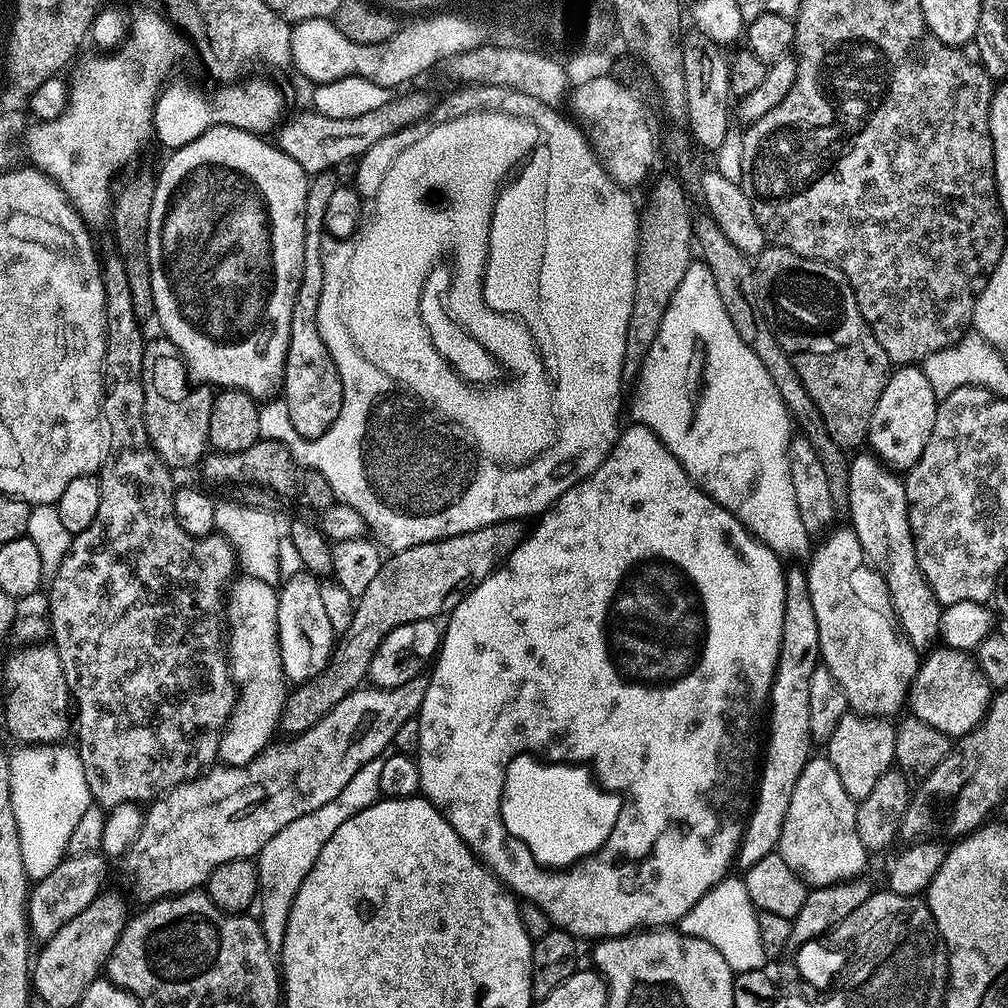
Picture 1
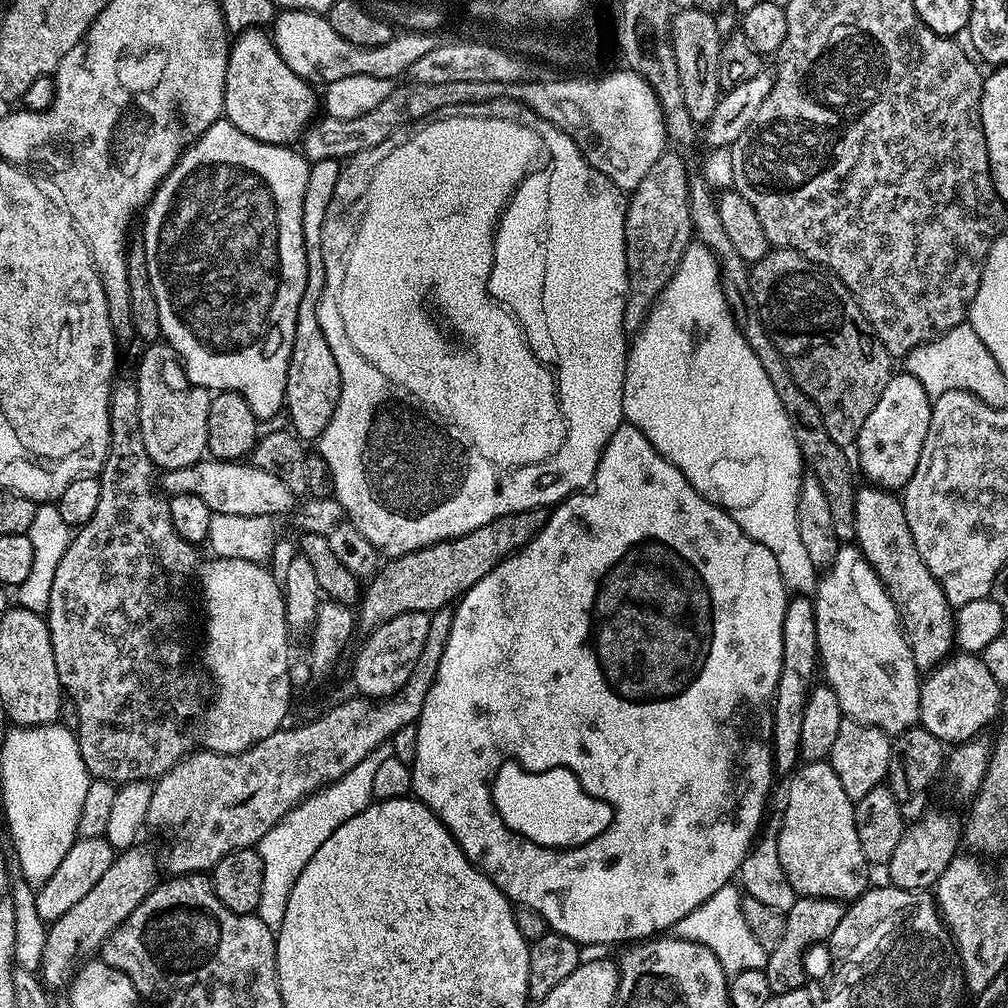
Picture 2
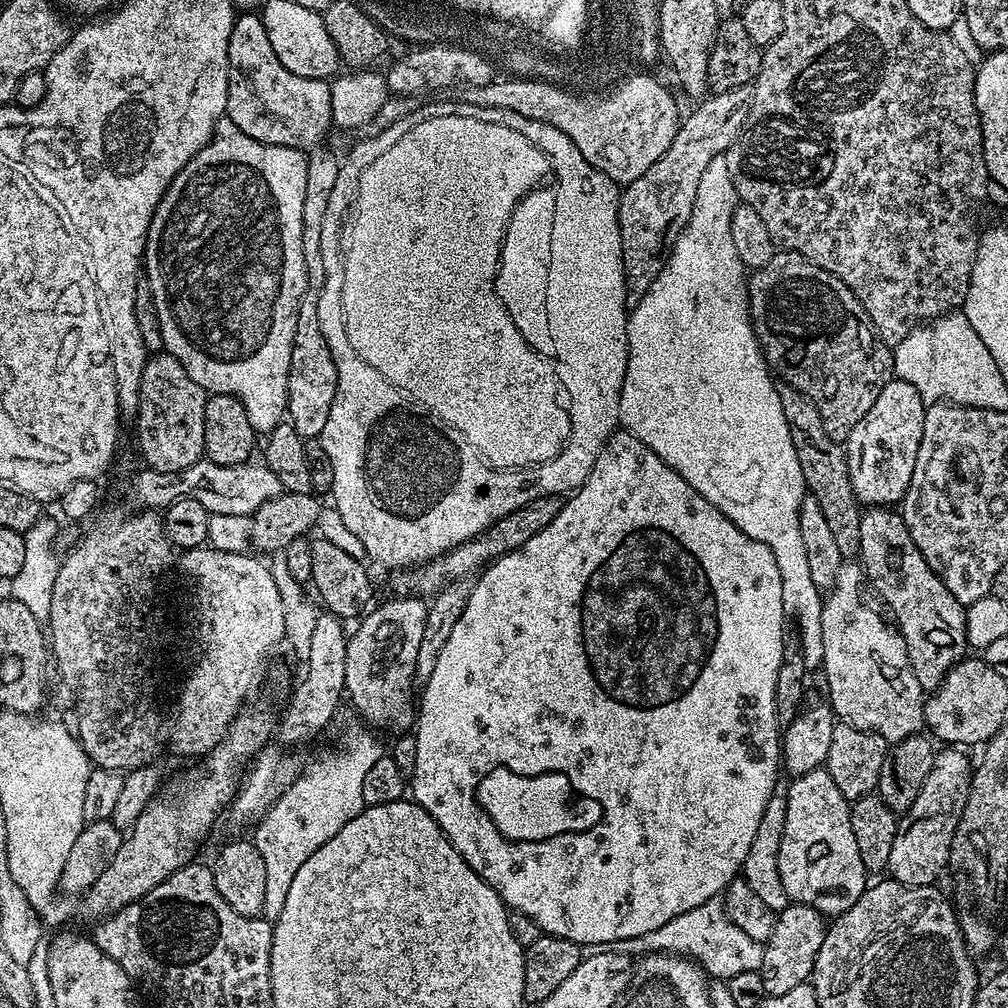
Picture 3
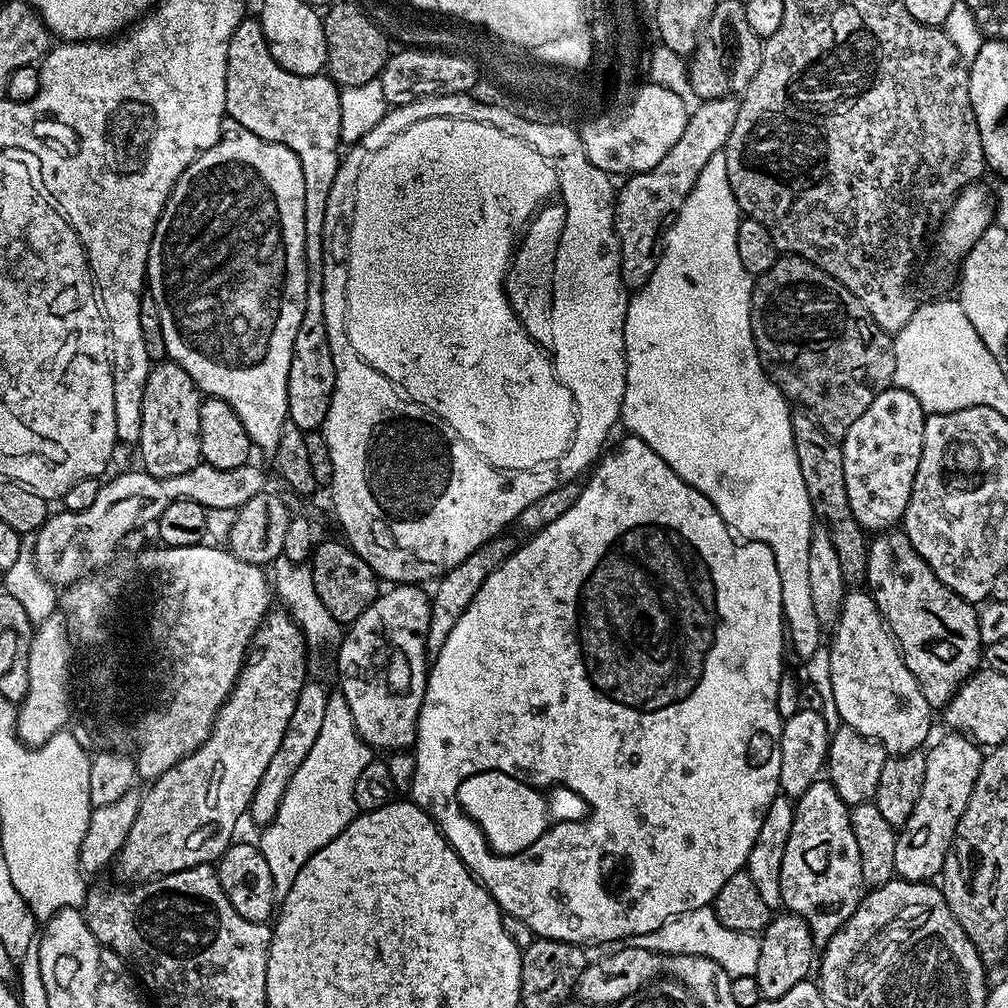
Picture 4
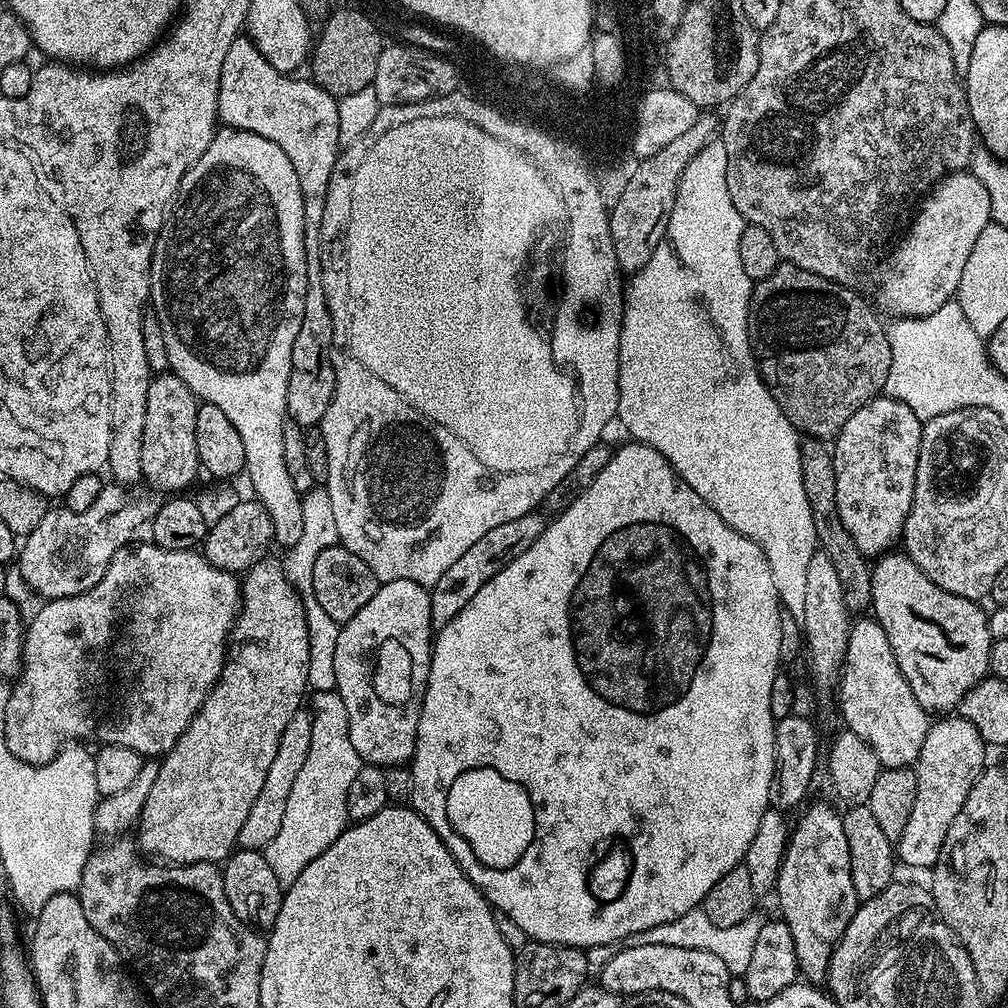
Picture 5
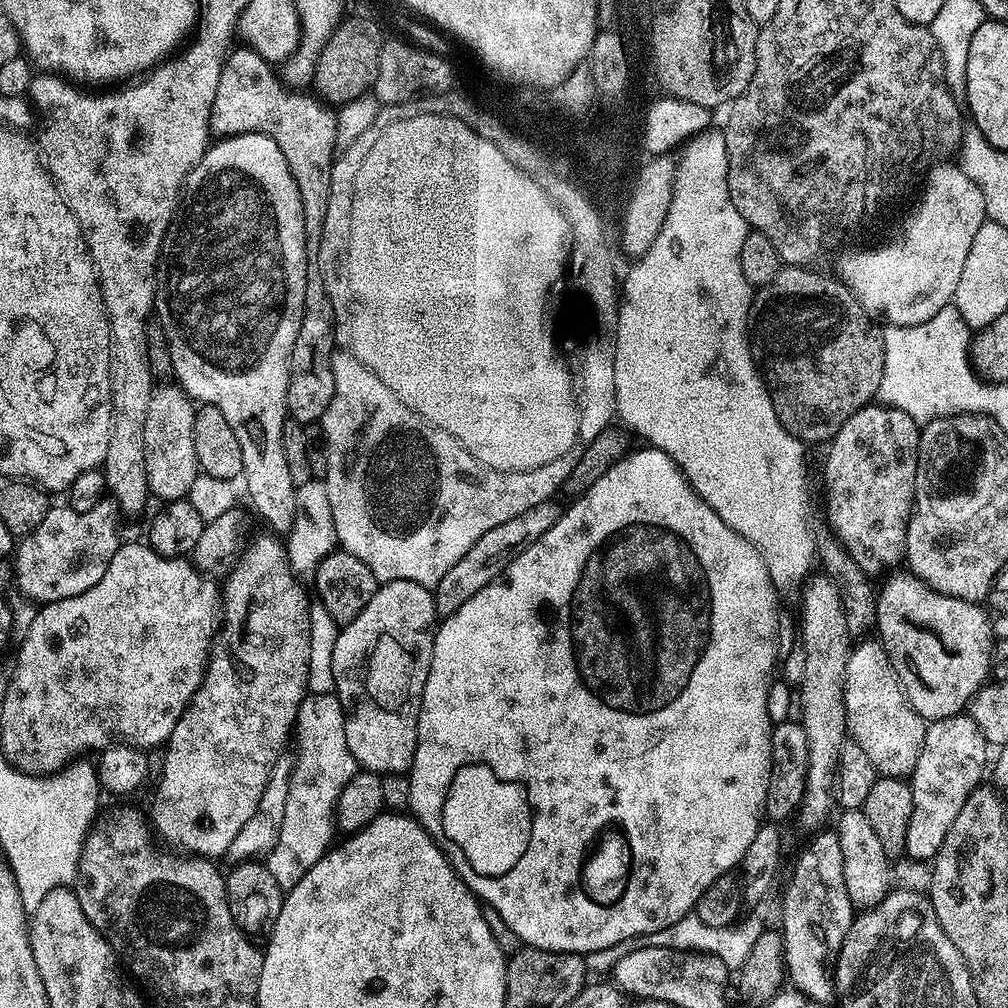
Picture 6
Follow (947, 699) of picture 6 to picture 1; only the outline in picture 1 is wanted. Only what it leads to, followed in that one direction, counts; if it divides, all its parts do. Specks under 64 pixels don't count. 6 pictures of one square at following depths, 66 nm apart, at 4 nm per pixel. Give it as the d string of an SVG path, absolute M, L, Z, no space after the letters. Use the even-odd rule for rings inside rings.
M871 454L855 456L853 455L848 462L846 512L847 515L852 515L850 527L856 533L858 542L862 542L864 557L886 582L886 590L890 594L892 608L896 612L896 622L900 625L904 638L917 650L931 649L940 635L942 606L937 602L932 587L928 585L926 577L918 566L908 517L909 503L904 480Z

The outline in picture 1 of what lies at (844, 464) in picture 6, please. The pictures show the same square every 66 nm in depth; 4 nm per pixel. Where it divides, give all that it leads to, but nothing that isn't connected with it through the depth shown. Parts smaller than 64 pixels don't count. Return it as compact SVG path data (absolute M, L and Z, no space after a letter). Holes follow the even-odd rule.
M900 366L889 375L886 390L882 390L882 398L878 398L878 406L874 406L874 414L870 418L868 438L866 441L871 455L875 456L881 464L892 470L907 470L913 468L922 458L922 450L926 450L926 442L934 430L936 405L938 398L930 386L930 378L926 378L923 367Z

